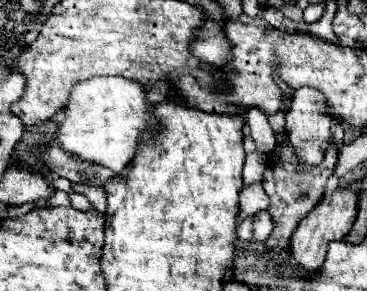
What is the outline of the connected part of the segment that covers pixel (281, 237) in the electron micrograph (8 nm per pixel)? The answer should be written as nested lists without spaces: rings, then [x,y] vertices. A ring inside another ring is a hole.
[[[290,140],[278,142],[280,148],[280,160],[278,162],[270,162],[264,178],[262,178],[262,186],[266,190],[266,194],[270,196],[270,206],[268,206],[268,214],[274,222],[274,232],[268,236],[268,240],[264,242],[266,248],[274,250],[274,248],[288,248],[290,246],[290,238],[294,228],[298,226],[298,222],[320,202],[326,182],[334,172],[334,166],[338,162],[338,150],[336,146],[328,146],[328,154],[324,154],[324,160],[320,162],[320,166],[312,168],[312,166],[300,166]]]

